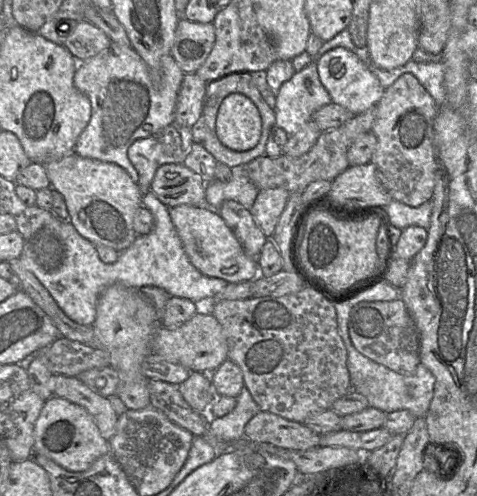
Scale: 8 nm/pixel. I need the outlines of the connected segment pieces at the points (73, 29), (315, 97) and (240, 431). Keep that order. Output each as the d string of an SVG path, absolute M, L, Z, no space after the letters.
M86 20L62 21L57 30L60 36L66 37L63 45L77 61L94 57L112 45L110 38L100 28Z
M313 61L301 71L295 72L292 78L284 82L276 92L275 125L291 136L311 120L314 112L330 103L332 103L331 96L321 83L317 64Z
M245 386L236 399L237 404L230 413L209 419L210 434L224 443L235 443L243 439L246 424L261 411Z

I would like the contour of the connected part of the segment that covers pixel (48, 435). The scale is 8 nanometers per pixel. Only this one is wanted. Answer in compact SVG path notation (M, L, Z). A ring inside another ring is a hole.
M57 396L45 401L34 428L33 454L46 456L70 472L82 472L98 458L110 453L109 442L101 436L94 419L84 408Z

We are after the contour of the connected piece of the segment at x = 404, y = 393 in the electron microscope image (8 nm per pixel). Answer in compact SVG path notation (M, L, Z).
M384 280L350 300L335 304L338 332L347 350L347 368L351 383L350 391L364 395L368 400L369 407L377 408L385 413L408 410L416 418L425 417L434 396L436 378L433 373L420 362L413 375L405 376L399 374L358 352L354 348L349 336L348 320L354 306L360 302L393 301L398 298L400 298L400 289Z

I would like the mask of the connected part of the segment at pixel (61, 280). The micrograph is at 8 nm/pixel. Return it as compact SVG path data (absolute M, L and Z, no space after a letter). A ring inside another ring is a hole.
M151 190L143 192L142 206L153 215L154 228L146 235L138 235L128 248L118 252L118 259L114 263L102 262L95 245L81 236L69 221L52 221L24 242L19 257L22 265L46 288L72 321L91 326L96 319L99 296L107 287L117 283L134 289L159 287L171 297L196 302L199 308L210 305L214 296L228 285L223 279L203 275L192 265L172 223L170 208L159 201Z

